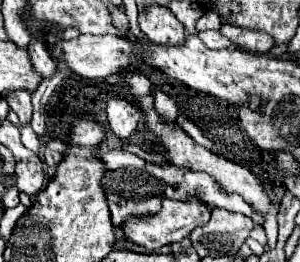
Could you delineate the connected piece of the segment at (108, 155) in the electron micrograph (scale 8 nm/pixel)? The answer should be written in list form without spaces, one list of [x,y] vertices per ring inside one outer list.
[[[99,149],[97,155],[105,163],[105,169],[107,171],[115,171],[119,167],[143,167],[143,165],[151,163],[151,161],[141,159],[139,155],[127,153],[123,149]]]

